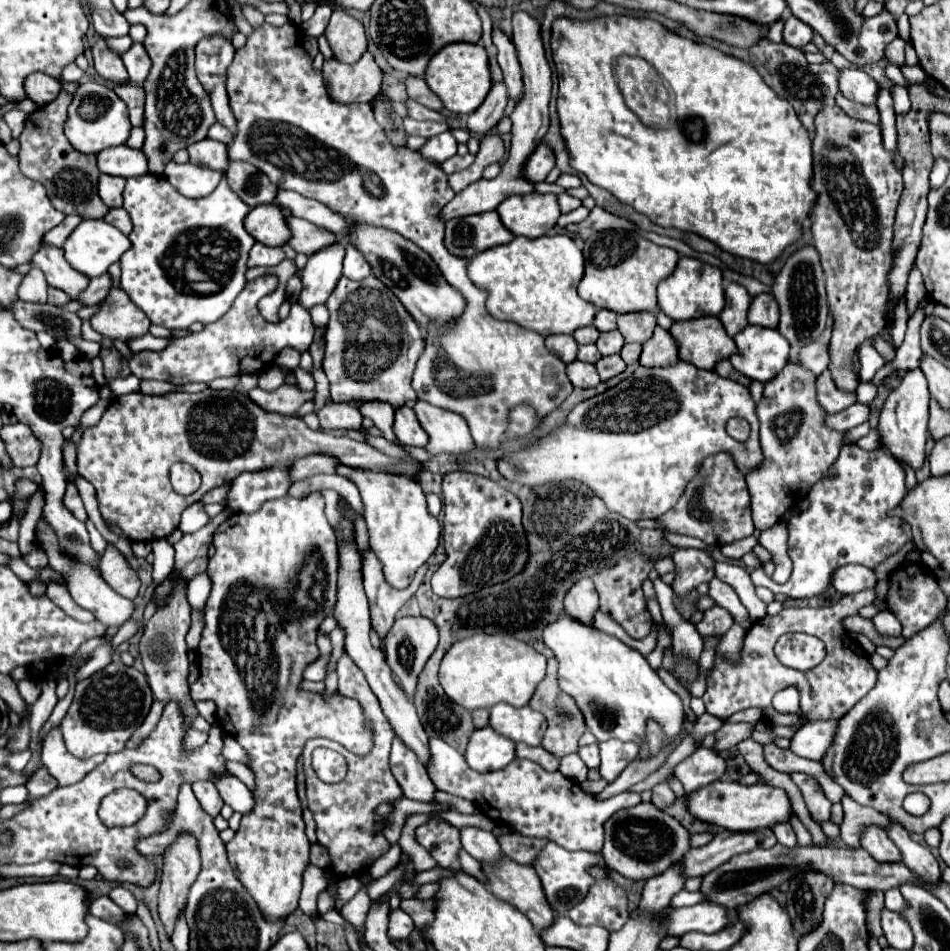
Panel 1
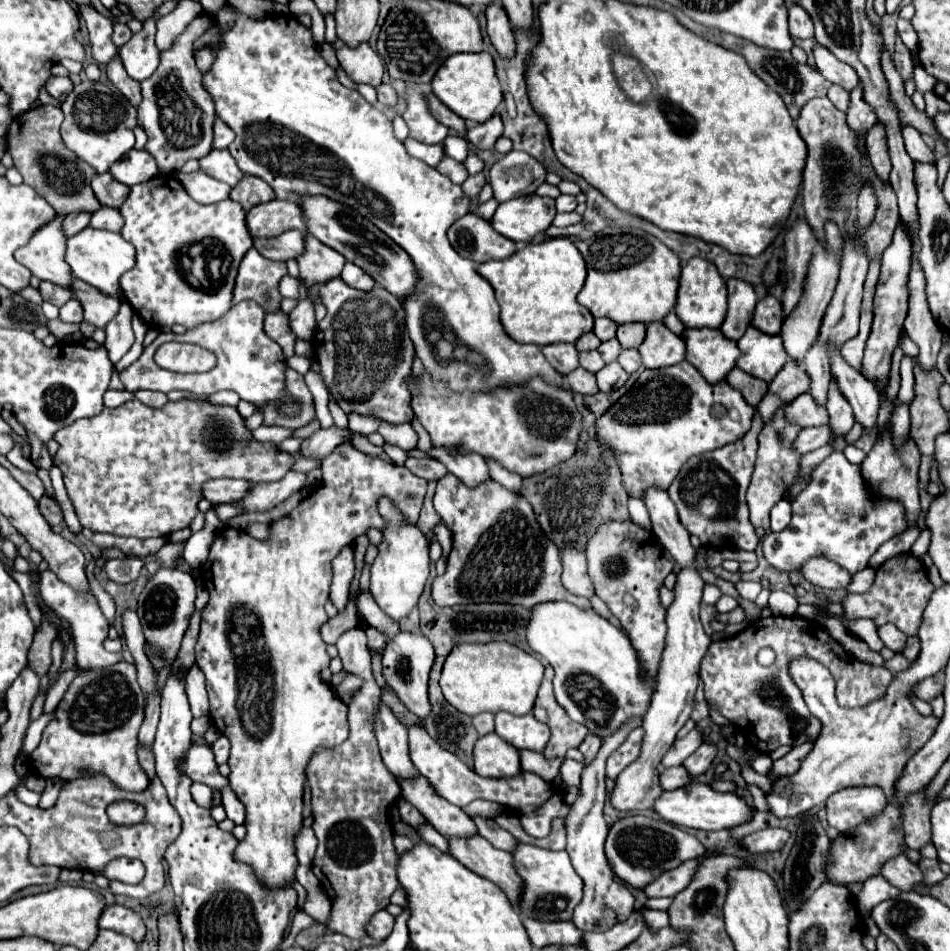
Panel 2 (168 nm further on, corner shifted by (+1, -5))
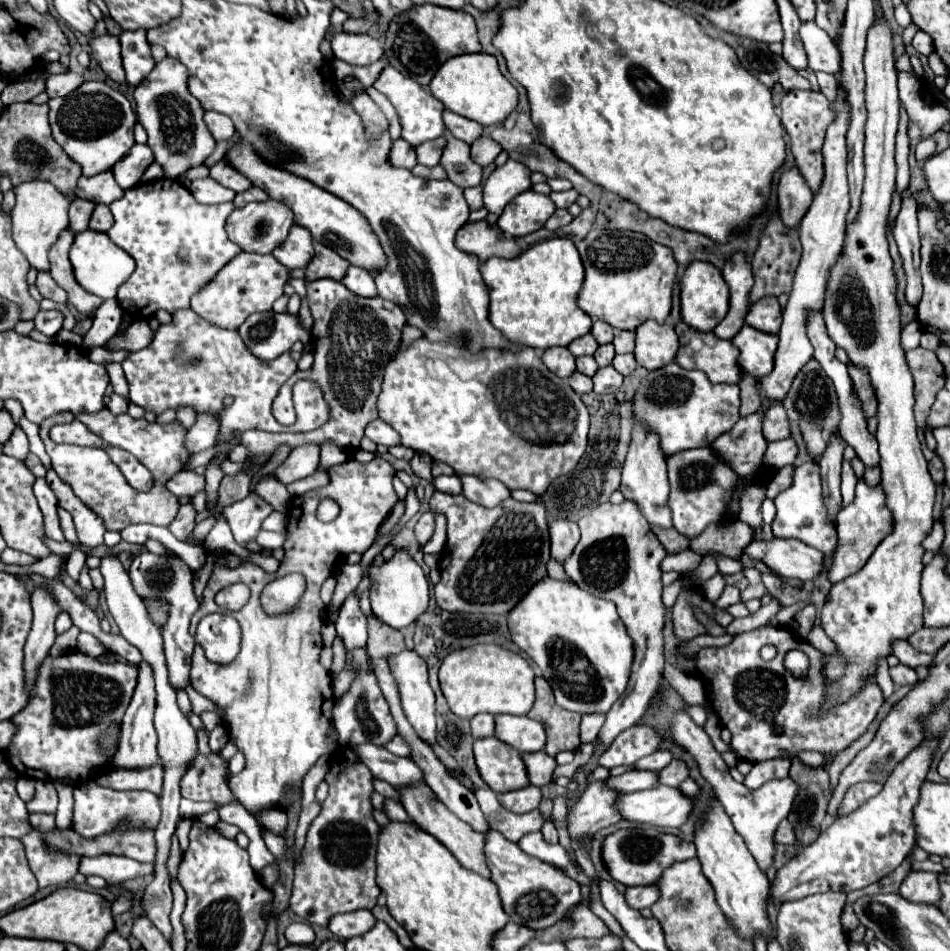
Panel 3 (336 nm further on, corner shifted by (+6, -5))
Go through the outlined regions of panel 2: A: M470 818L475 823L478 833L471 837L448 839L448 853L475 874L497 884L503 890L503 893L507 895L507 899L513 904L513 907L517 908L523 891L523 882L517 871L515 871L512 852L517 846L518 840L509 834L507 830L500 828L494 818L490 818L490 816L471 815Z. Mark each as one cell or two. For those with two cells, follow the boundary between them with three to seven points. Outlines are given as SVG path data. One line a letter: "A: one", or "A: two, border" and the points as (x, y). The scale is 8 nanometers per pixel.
A: two, border (478, 833), (491, 844), (511, 853)

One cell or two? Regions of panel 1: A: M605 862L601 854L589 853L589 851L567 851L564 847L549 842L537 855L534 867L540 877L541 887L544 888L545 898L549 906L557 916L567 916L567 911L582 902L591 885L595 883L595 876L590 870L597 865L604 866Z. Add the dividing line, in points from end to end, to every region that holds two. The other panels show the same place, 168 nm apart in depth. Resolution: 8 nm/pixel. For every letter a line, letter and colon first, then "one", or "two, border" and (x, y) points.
A: one

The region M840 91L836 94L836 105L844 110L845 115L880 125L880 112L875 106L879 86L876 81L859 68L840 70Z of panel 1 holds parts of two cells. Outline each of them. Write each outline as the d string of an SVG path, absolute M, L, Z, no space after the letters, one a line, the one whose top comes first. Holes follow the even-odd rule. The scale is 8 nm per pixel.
M859 68L840 70L840 93L855 103L875 106L879 86L876 81Z
M840 92L836 94L836 105L844 110L845 115L858 119L859 121L867 121L875 125L880 125L880 112L876 106L855 103L851 99L844 97Z

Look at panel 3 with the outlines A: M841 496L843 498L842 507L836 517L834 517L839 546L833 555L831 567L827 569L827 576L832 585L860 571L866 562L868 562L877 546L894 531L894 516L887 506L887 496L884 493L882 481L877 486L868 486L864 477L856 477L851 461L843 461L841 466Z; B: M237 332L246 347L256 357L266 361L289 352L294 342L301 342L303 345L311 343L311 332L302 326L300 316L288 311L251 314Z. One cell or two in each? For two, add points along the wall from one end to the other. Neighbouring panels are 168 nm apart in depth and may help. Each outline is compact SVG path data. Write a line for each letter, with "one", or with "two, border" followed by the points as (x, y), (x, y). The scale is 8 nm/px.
A: two, border (858, 478), (854, 485), (853, 498), (842, 506)
B: one

